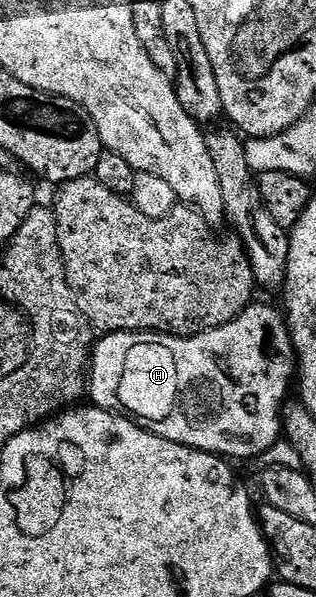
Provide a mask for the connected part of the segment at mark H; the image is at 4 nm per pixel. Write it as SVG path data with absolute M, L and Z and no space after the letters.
M250 303L237 319L218 328L200 332L198 336L174 336L167 332L110 332L102 335L91 352L91 367L87 375L88 399L93 399L90 401L98 408L108 408L111 412L128 414L132 419L147 426L156 436L162 436L176 444L198 448L200 452L211 452L222 458L232 458L234 461L249 460L252 456L261 458L269 447L275 446L282 439L283 413L287 408L285 399L289 396L289 387L294 387L295 377L298 375L298 360L289 335L286 317L280 311L277 313L269 304L257 303Z

